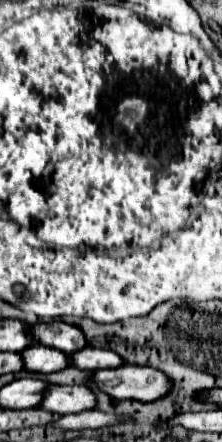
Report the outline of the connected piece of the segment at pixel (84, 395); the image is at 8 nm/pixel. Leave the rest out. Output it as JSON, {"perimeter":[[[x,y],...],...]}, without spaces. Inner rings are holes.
{"perimeter":[[[52,384],[44,394],[42,408],[48,412],[78,414],[96,408],[96,394],[88,386],[58,386]]]}

